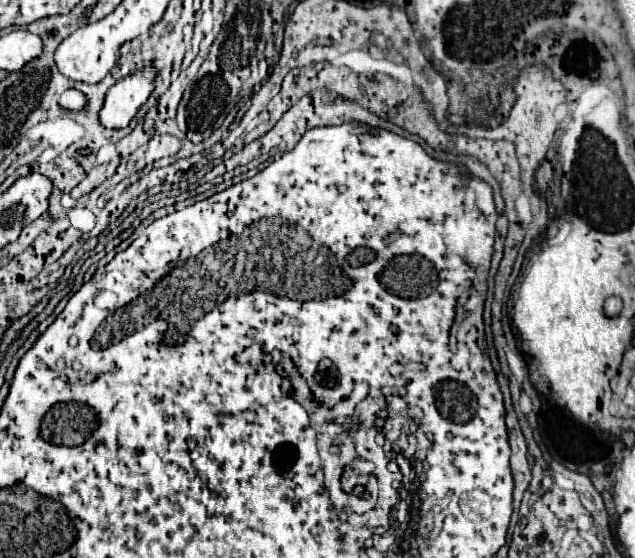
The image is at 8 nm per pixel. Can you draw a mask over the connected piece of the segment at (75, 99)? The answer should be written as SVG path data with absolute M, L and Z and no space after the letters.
M68 89L68 91L64 91L62 95L60 95L60 99L58 99L58 103L64 107L64 109L82 109L84 105L86 105L86 97L80 93L80 91L76 91L76 89Z

